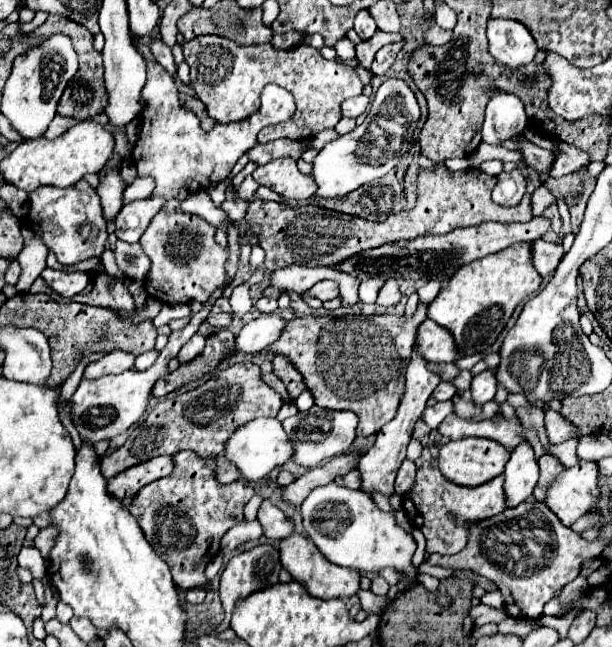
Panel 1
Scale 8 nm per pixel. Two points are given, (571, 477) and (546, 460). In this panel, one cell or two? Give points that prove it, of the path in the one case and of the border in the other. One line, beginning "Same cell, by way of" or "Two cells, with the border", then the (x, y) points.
Two cells, with the border (544, 502), (545, 491), (548, 489), (549, 483), (552, 483), (552, 480), (556, 478), (556, 476), (560, 474), (562, 470), (565, 470), (565, 468)

